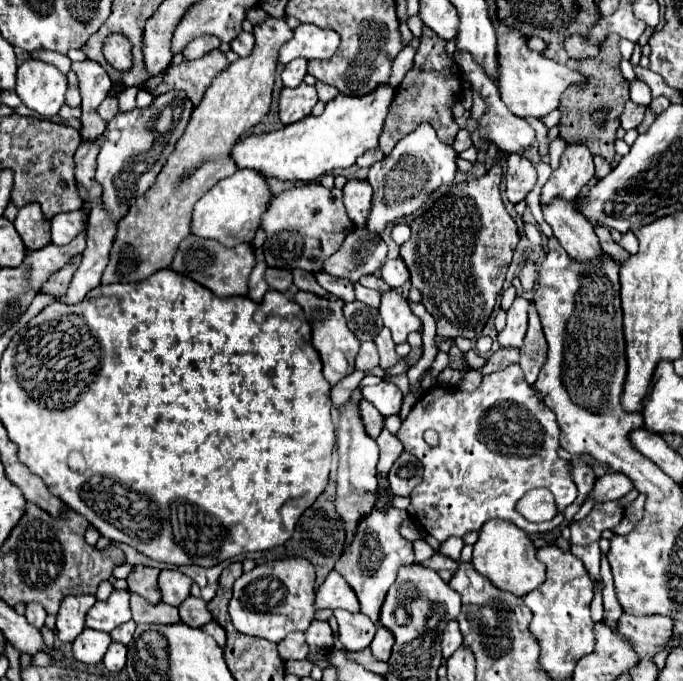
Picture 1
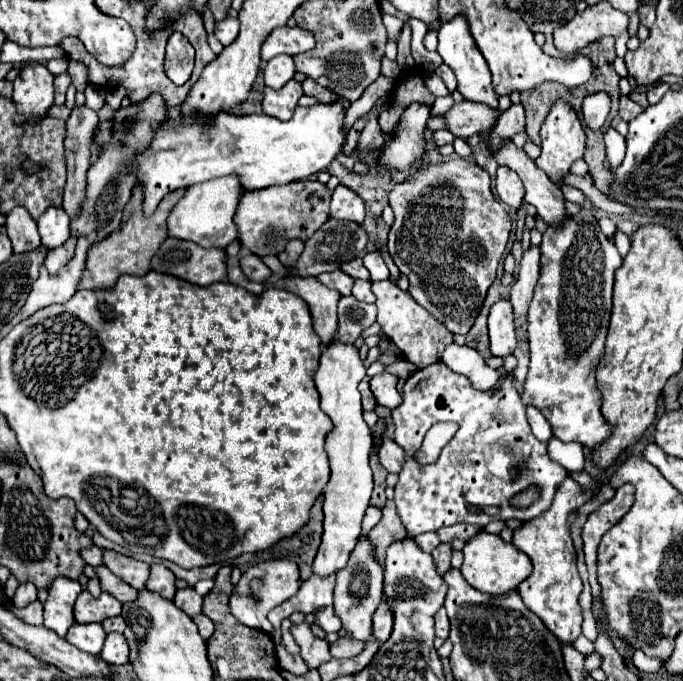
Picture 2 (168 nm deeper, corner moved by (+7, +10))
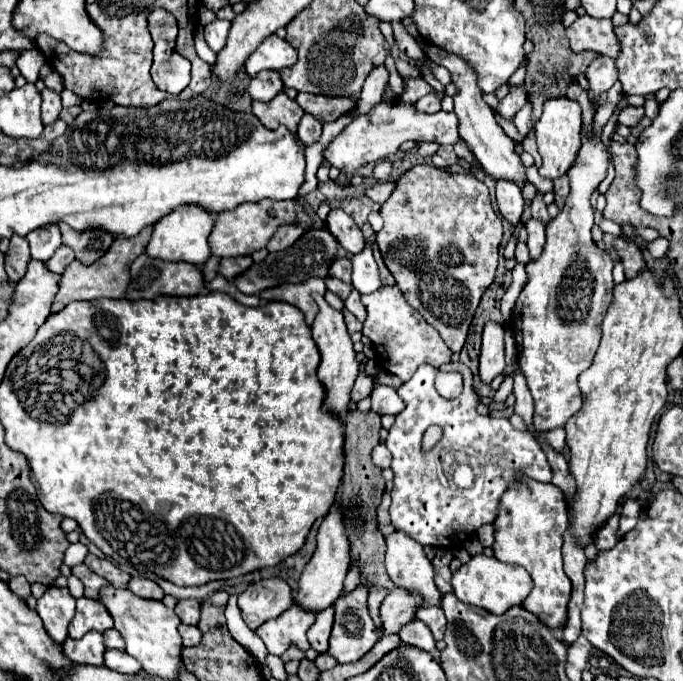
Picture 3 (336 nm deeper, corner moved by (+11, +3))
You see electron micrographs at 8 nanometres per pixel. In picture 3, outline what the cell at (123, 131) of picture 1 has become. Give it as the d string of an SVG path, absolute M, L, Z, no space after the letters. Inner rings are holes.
M59 223L59 231L63 235L63 245L71 247L75 251L75 259L83 265L93 265L95 261L99 261L113 243L113 237L105 231L79 233L65 223Z

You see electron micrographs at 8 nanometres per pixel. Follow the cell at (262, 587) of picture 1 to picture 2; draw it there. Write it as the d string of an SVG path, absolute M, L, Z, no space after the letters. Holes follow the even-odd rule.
M263 560L243 572L241 580L235 584L235 588L231 592L229 610L241 624L255 628L259 632L271 634L275 628L267 620L269 610L275 608L277 604L289 600L291 596L295 596L299 586L301 586L301 578L299 578L299 568L295 562L291 562L291 560Z

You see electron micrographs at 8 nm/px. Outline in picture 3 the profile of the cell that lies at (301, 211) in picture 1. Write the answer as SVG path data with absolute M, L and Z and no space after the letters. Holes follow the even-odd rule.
M263 199L257 203L245 203L239 205L233 211L223 211L215 217L213 231L209 235L209 247L215 257L237 257L237 255L251 255L253 251L259 251L267 245L267 241L273 237L275 229L281 223L297 223L303 229L309 229L313 221L307 217L307 213L295 203L295 201L271 201Z

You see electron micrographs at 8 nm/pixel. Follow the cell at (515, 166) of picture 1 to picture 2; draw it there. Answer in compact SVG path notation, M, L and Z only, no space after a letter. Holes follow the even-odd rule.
M499 166L497 168L497 194L499 198L509 204L511 208L519 208L521 202L523 202L523 196L525 196L525 190L523 190L523 184L521 184L521 178L507 166Z

